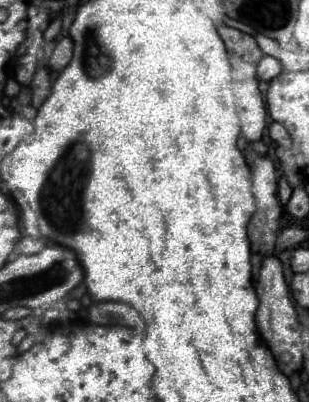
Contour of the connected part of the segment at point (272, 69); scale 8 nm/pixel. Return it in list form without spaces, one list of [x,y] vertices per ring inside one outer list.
[[[263,55],[263,59],[261,59],[259,65],[257,65],[257,77],[259,77],[261,81],[271,81],[271,79],[275,79],[281,71],[283,71],[281,63],[279,63],[275,57],[271,57],[271,55]]]

